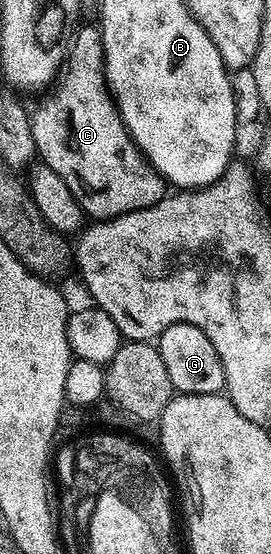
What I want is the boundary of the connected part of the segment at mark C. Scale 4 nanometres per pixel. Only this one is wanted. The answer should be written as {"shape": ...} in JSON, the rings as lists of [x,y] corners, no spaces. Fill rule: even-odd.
{"shape":[[[91,24],[76,29],[73,53],[66,59],[58,84],[31,114],[35,153],[42,165],[53,168],[65,180],[84,215],[91,220],[110,220],[160,202],[168,193],[168,183],[131,139],[107,88],[102,29]]]}

